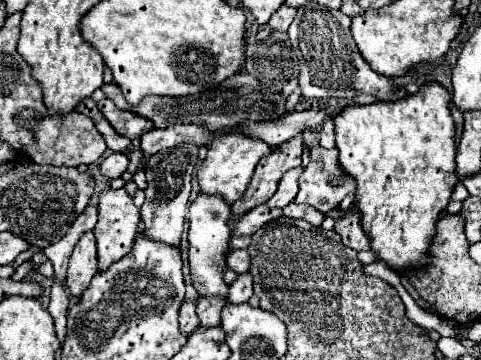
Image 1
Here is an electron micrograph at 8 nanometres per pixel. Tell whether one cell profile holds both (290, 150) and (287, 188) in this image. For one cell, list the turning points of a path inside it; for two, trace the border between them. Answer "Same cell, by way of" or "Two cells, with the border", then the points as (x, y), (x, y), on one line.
Two cells, with the border (267, 204), (267, 201), (277, 192), (281, 177), (289, 169), (301, 166)

